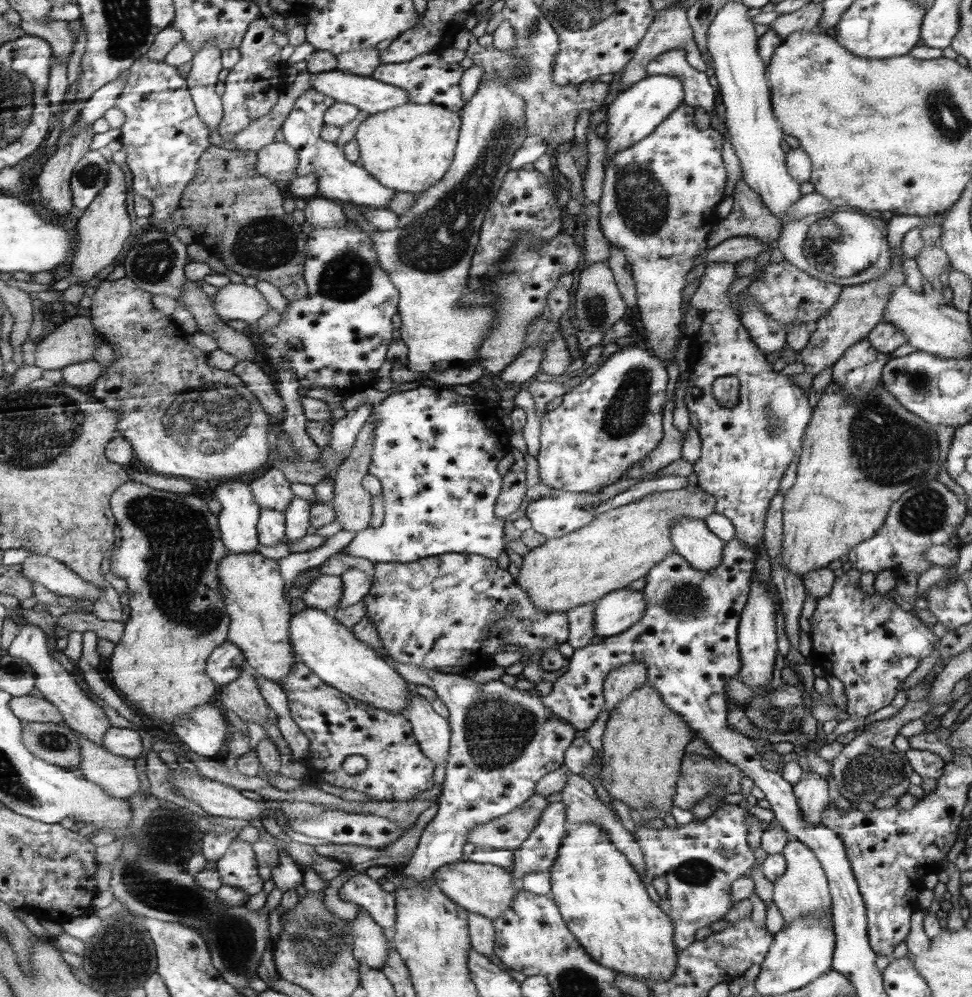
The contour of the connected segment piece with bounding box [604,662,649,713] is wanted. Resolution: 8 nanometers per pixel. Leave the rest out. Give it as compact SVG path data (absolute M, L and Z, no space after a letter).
M634 662L633 665L620 666L609 674L604 686L604 708L611 713L618 704L621 704L630 694L644 687L649 678L644 662Z

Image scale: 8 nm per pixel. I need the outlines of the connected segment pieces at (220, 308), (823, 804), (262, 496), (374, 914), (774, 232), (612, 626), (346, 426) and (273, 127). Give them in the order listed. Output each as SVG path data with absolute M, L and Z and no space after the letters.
M252 281L243 284L229 283L220 288L212 300L216 312L224 322L243 320L250 325L256 325L257 320L271 308Z
M814 771L803 773L800 781L793 785L793 793L797 795L798 806L806 820L820 823L826 808L832 802L829 782L825 776Z
M271 467L266 474L260 474L248 485L258 506L284 512L295 497L290 489L291 483L280 469Z
M349 871L350 879L340 889L340 898L346 902L354 902L366 909L370 916L388 931L396 925L397 908L393 892L380 888L376 880L366 873Z
M741 178L732 197L732 211L722 222L714 225L709 234L708 248L714 248L732 237L752 237L776 245L783 224L764 205L759 194L750 189Z
M626 587L596 601L594 632L600 637L616 637L637 625L648 609L649 600L639 590Z
M362 404L357 409L348 411L346 417L334 423L328 447L332 447L346 458L353 449L357 434L369 420L373 406L374 404Z
M307 69L300 71L295 81L284 87L283 93L277 100L277 105L271 112L241 130L241 133L233 139L232 146L236 145L237 150L258 152L268 144L274 143L276 134L282 128L281 124L294 106L295 99L313 87L309 81L310 75L312 74Z

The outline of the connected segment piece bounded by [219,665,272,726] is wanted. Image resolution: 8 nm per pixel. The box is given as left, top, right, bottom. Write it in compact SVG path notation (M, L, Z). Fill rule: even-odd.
M245 665L241 669L241 677L222 688L219 702L244 722L263 726L272 710L260 693L256 676L255 671Z

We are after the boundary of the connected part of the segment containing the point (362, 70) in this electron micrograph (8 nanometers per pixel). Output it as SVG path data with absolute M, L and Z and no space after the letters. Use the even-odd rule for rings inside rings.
M375 46L370 48L359 48L350 52L342 53L337 56L340 71L349 72L361 76L371 77L376 72L381 62L381 51Z

